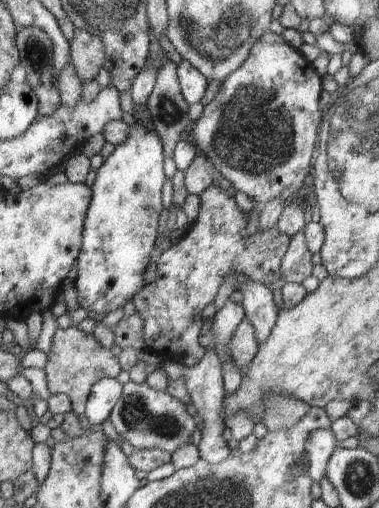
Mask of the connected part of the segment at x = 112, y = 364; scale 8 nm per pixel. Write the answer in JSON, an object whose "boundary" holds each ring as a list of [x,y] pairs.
{"boundary":[[[69,327],[67,330],[57,329],[53,350],[46,356],[49,360],[45,366],[49,392],[51,395],[62,393],[69,396],[73,411],[79,415],[79,420],[86,416],[83,405],[90,394],[89,387],[103,378],[117,379],[122,372],[119,362],[112,352],[101,348],[101,344],[95,340],[92,334],[83,333],[78,327]]]}

